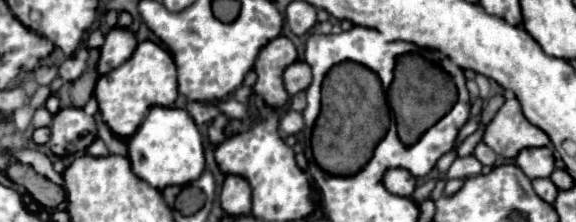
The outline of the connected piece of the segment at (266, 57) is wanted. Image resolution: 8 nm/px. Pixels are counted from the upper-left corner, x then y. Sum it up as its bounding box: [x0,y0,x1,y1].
[254,36,296,108]

